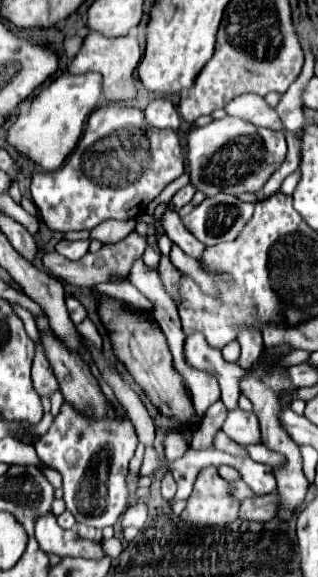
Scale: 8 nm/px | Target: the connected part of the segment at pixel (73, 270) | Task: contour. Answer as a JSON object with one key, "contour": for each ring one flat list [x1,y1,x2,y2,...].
{"contour":[[135,230,125,236,121,242,115,242,115,244,103,244,101,250,97,252,87,252,81,260,73,262,73,260,67,260,63,256,59,256,57,252,47,252,43,256,43,264,49,268,49,272,59,278,59,280,67,280,71,284,77,284,77,286,85,286,85,288,93,288,97,284,105,284,105,282,111,282,111,276,119,276,119,280,127,280,129,276,129,270,133,266,135,260,139,260,143,256,147,248,147,240,145,236,139,236]]}

